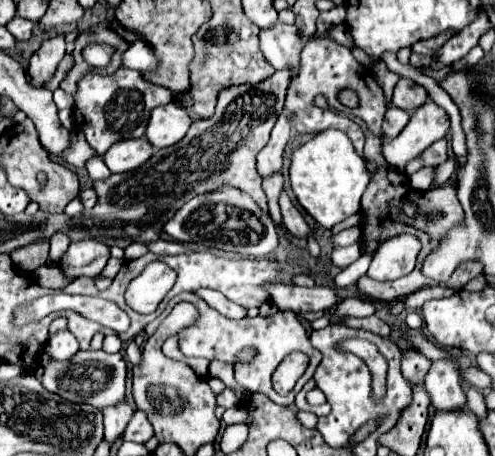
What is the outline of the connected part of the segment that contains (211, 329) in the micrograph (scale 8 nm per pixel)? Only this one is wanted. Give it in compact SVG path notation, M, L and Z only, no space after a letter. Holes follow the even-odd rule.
M179 294L175 296L167 308L163 310L163 314L153 320L145 332L151 336L159 324L169 316L169 312L175 308L175 304L179 302L191 302L197 306L199 310L199 317L197 321L189 328L182 329L179 334L179 350L185 354L185 356L193 356L193 358L207 358L207 360L221 360L221 362L231 362L233 368L235 368L235 380L239 384L243 384L249 392L259 392L259 394L265 394L267 398L271 398L275 404L281 404L281 406L293 406L293 400L295 400L295 394L303 388L303 384L313 378L313 372L317 368L317 364L321 362L321 352L315 350L311 344L309 344L309 336L301 324L301 320L293 314L293 312L281 312L271 316L263 317L257 316L254 318L241 318L241 320L231 320L231 318L225 318L221 316L217 310L209 308L199 296L195 294ZM245 348L253 348L255 350L255 356L249 360L249 362L239 362L239 352L243 352ZM291 352L303 352L309 356L309 366L307 366L307 372L305 372L305 382L297 382L297 386L287 394L287 396L281 396L273 390L271 386L271 376L275 372L275 368L279 366L279 362L289 356Z

